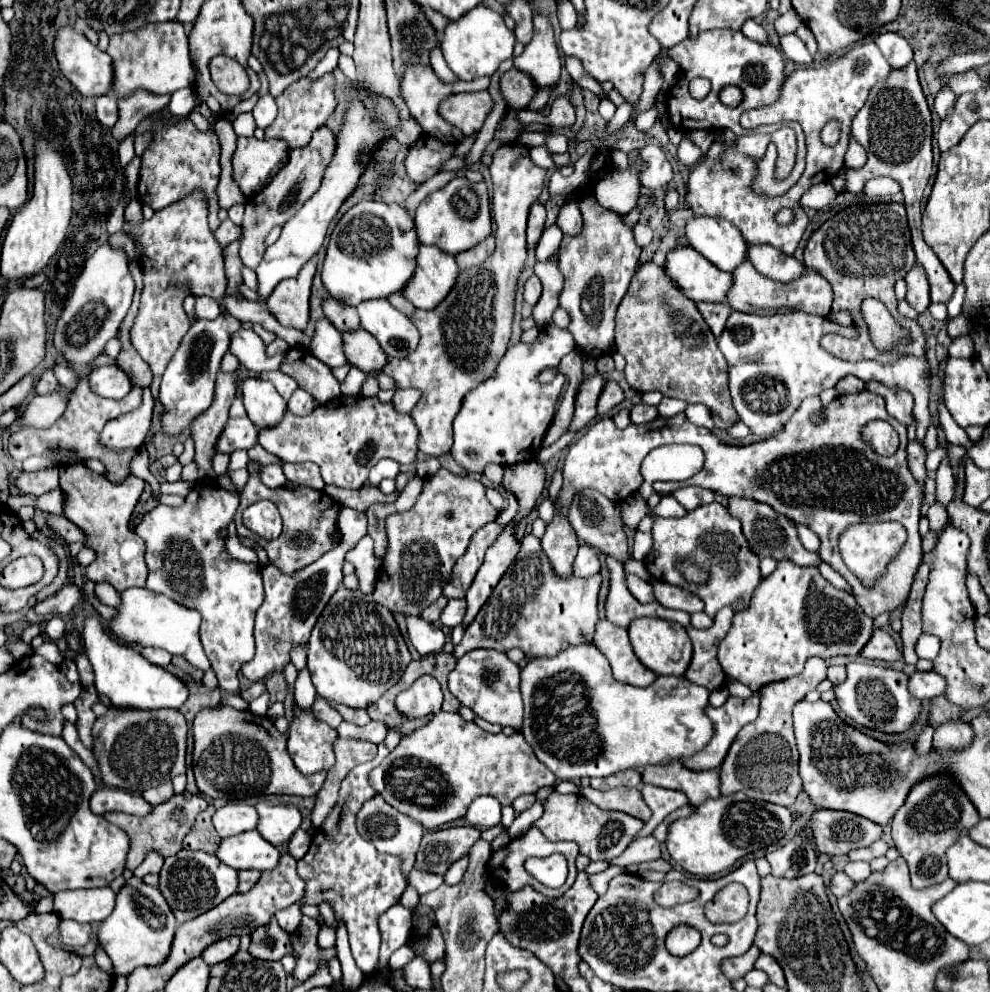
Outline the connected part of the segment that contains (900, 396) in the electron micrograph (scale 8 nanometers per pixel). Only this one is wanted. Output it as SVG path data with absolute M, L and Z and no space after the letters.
M868 381L866 389L876 395L882 395L884 401L886 401L888 413L892 417L896 417L900 423L910 425L910 421L912 421L912 407L914 407L914 399L912 399L910 391L900 389L900 387L886 387L880 381Z

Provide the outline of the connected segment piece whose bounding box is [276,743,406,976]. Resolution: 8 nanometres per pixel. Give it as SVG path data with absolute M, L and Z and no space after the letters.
M378 745L378 755L370 763L354 767L346 779L342 781L340 797L334 809L328 813L326 821L316 827L312 835L312 845L308 853L298 861L298 875L306 881L306 891L300 901L290 905L284 911L276 913L278 925L286 933L294 933L302 921L304 905L322 905L328 903L334 909L338 921L344 921L348 930L349 944L357 967L365 976L371 975L377 967L381 935L378 929L378 915L388 907L396 905L406 883L400 875L400 863L392 859L392 855L384 855L372 847L358 831L356 831L356 813L368 795L378 795L370 783L368 773L380 765L380 761L388 755L386 745Z

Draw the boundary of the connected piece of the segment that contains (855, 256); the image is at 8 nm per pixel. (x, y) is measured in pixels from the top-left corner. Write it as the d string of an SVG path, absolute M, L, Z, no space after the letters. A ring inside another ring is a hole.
M856 203L846 209L840 209L834 217L830 217L820 229L812 233L804 247L804 261L806 267L818 271L830 285L834 293L832 311L848 309L854 317L856 327L860 327L862 335L858 341L844 339L840 335L824 335L820 339L820 347L828 351L830 355L848 361L858 363L864 359L892 359L894 351L908 349L912 355L924 355L924 333L922 327L916 321L910 321L896 311L896 295L894 295L894 283L914 267L914 249L910 243L910 229L906 221L906 209L902 203ZM866 297L874 297L882 301L890 315L910 333L910 343L902 343L892 347L890 351L878 351L874 353L874 345L870 339L870 331L866 327L866 321L862 319L862 301Z

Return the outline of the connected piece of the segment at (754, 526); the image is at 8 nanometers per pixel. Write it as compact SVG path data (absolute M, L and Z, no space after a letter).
M730 497L728 499L728 511L730 515L734 515L736 519L742 521L742 529L744 529L744 535L752 547L752 551L756 551L756 555L760 557L776 557L778 561L780 559L790 559L794 561L796 565L818 565L820 557L818 553L810 553L802 547L802 543L798 541L798 533L794 529L794 523L790 519L786 519L784 515L776 513L770 505L766 503L758 503L754 499L746 499L746 497Z

